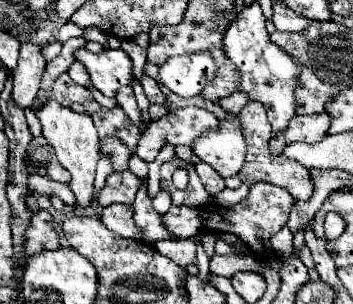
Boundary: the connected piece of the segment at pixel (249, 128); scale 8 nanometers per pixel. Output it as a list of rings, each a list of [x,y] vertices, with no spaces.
[[[250,100],[242,112],[240,112],[240,118],[242,118],[242,126],[244,126],[244,138],[246,138],[246,144],[248,144],[248,154],[246,154],[246,162],[242,166],[242,170],[238,172],[240,180],[244,184],[256,184],[256,182],[268,182],[268,184],[274,184],[274,186],[282,186],[284,190],[288,190],[296,200],[302,200],[302,202],[308,202],[310,196],[312,196],[312,180],[310,180],[310,172],[300,166],[298,162],[290,160],[290,158],[282,158],[282,156],[272,156],[268,154],[268,134],[272,134],[270,130],[270,122],[266,118],[266,110],[260,102],[256,100]]]

